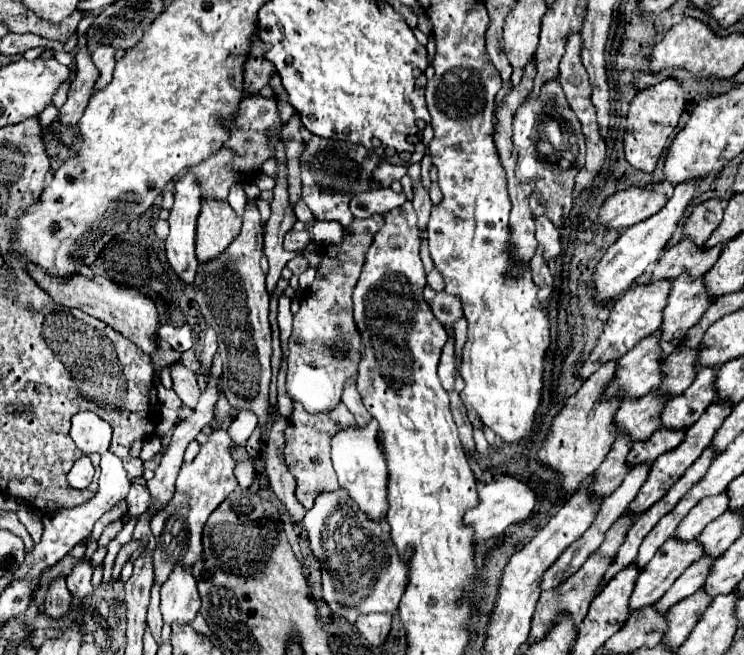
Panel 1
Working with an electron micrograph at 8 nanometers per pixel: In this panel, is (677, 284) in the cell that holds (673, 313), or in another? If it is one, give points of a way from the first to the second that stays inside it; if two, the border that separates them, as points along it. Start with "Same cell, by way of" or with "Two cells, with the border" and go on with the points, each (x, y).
Same cell, by way of (674, 299)

